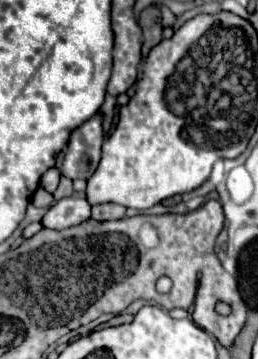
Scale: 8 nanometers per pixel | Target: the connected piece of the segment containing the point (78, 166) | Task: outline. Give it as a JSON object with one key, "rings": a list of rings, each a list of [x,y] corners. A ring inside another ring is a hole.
{"rings":[[[98,112],[76,128],[70,136],[66,156],[62,162],[62,174],[68,178],[90,178],[98,168],[104,142],[104,116]]]}

